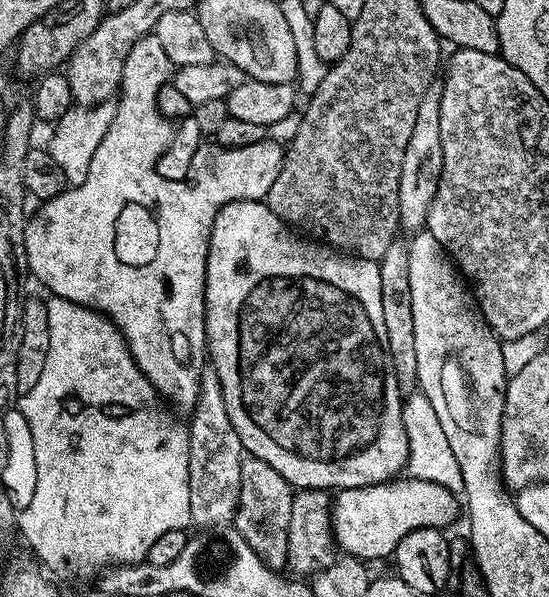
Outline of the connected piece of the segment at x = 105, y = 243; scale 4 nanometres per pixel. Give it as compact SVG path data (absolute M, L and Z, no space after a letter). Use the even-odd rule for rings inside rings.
M155 33L144 35L137 41L134 49L130 49L130 57L126 57L126 69L122 69L122 81L120 82L118 98L115 100L116 112L112 118L112 124L106 133L106 137L102 137L102 145L98 145L98 149L94 149L94 161L90 161L90 173L86 173L86 181L69 186L58 197L43 200L37 206L40 208L33 215L31 212L30 218L25 222L24 232L26 233L26 257L28 258L28 270L31 278L35 282L37 279L42 286L49 287L55 298L80 303L83 307L91 307L93 311L108 316L124 335L124 340L128 342L128 348L138 365L138 369L142 369L142 373L154 385L154 389L160 392L161 396L173 408L181 407L185 413L191 413L196 410L196 402L200 396L200 372L206 366L208 335L204 332L206 329L206 321L204 320L204 282L206 281L208 242L214 225L214 217L218 217L220 208L225 207L230 201L242 201L243 199L267 200L270 185L274 185L274 181L278 181L278 173L284 164L286 151L283 151L285 148L275 141L265 141L258 145L246 145L246 149L230 149L229 147L220 146L215 141L204 141L200 144L197 152L194 153L189 175L184 180L166 180L165 177L160 177L156 172L156 162L166 153L174 132L173 120L168 120L160 112L160 90L163 89L164 83L166 87L173 71L170 57L166 57L166 49L162 49L162 44L158 41Z

